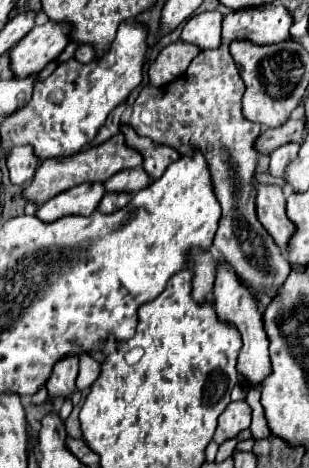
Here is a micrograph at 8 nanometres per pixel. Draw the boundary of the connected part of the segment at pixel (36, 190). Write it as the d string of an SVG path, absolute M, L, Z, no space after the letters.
M117 133L115 137L111 137L109 141L97 145L97 147L89 147L81 153L75 153L71 157L57 157L57 159L45 159L37 171L35 171L35 177L31 181L29 187L23 189L23 199L25 201L31 201L35 205L39 203L45 203L47 199L51 199L53 195L61 193L61 191L67 191L75 185L81 185L81 183L105 183L109 177L113 177L115 173L119 173L121 169L125 169L125 161L135 153L135 149L129 149L125 145L125 139L121 137L121 133Z

